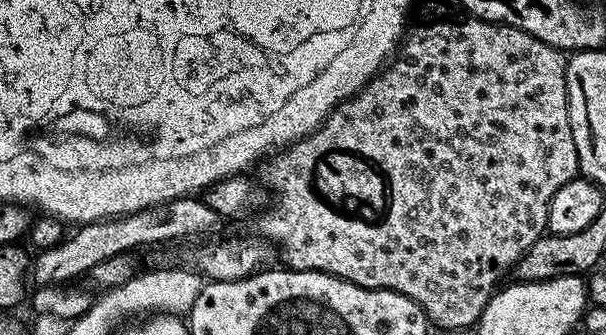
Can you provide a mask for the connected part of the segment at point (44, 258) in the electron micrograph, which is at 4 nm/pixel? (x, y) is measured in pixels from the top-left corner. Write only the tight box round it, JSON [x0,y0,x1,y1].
[29,195,221,286]

